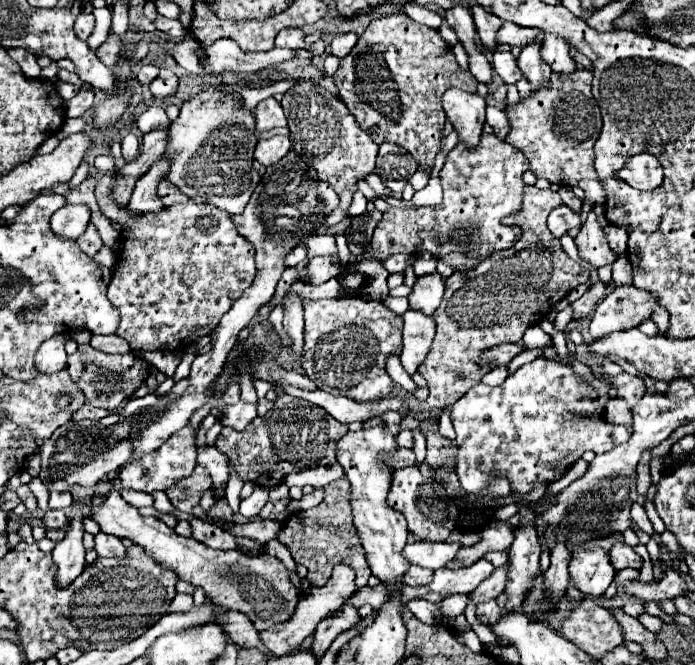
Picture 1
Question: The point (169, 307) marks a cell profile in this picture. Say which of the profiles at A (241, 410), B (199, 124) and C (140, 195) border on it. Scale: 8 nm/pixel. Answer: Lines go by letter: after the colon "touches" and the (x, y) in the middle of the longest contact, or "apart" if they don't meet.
A: apart
B: touches (211, 204)
C: touches (142, 213)

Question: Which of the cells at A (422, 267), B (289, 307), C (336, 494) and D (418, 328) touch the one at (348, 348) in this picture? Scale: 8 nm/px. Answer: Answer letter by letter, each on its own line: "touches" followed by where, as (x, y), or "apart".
A: apart
B: touches (303, 332)
C: apart
D: touches (401, 336)

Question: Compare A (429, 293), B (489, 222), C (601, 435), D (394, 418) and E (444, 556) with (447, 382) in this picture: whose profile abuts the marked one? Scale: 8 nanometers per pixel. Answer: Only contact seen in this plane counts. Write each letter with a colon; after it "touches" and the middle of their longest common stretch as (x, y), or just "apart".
A: touches (442, 298)
B: touches (495, 251)
C: touches (460, 397)
D: apart
E: apart

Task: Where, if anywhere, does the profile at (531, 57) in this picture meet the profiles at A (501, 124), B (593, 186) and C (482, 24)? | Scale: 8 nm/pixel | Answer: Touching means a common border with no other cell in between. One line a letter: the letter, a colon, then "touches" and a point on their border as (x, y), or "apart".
A: apart
B: touches (544, 86)
C: apart

